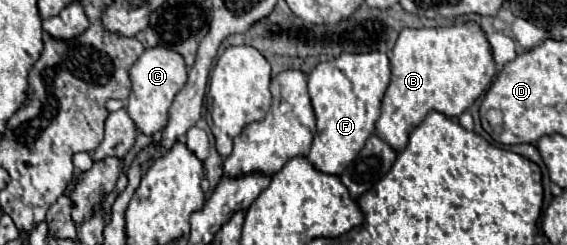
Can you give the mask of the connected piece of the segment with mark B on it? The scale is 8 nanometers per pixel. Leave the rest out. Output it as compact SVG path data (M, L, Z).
M476 22L440 28L404 28L390 52L392 80L382 100L382 114L376 120L376 134L396 152L404 150L410 132L432 110L458 118L484 94L496 74L490 42Z

